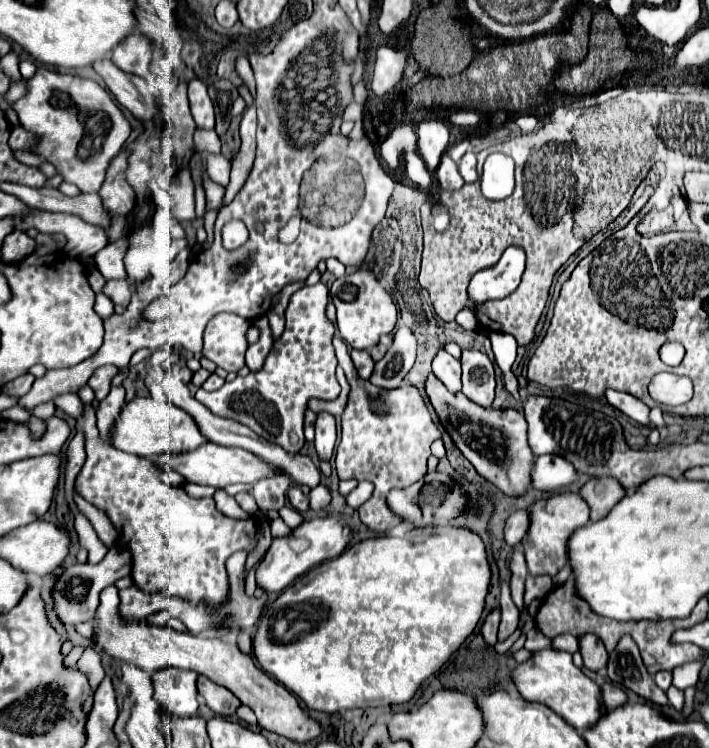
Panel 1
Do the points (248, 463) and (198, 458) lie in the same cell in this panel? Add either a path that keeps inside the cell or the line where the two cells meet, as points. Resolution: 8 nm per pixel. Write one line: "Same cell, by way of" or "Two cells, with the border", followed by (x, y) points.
Same cell, by way of (224, 464)

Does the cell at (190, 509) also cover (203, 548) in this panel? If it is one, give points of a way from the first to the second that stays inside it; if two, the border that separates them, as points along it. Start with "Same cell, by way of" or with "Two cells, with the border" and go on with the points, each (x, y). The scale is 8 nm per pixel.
Same cell, by way of (199, 548)

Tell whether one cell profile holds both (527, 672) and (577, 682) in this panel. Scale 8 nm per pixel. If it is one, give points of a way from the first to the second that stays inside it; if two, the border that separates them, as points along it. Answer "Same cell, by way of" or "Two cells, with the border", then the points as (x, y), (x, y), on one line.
Same cell, by way of (550, 684)

